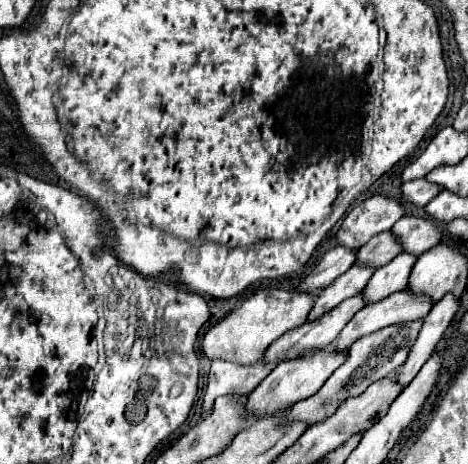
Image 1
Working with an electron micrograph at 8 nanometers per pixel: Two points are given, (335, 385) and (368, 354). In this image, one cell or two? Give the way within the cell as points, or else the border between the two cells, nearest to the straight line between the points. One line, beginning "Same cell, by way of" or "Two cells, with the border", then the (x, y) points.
Same cell, by way of (337, 379)

